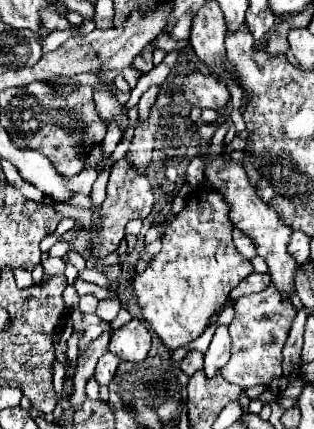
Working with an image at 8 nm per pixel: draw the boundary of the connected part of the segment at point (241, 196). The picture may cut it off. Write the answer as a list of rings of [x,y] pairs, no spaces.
[[[218,157],[214,163],[210,163],[204,169],[204,177],[206,181],[214,183],[214,187],[224,195],[226,203],[230,203],[230,219],[234,223],[234,227],[242,229],[254,243],[256,253],[268,263],[268,271],[272,275],[272,283],[276,285],[276,289],[286,297],[292,299],[296,287],[294,287],[294,277],[298,271],[298,263],[296,259],[288,253],[288,243],[292,237],[292,227],[286,227],[280,219],[278,213],[274,209],[270,209],[266,203],[262,203],[256,195],[256,191],[252,189],[252,185],[248,183],[246,171],[240,163],[232,163],[232,165],[224,165],[222,159]]]

